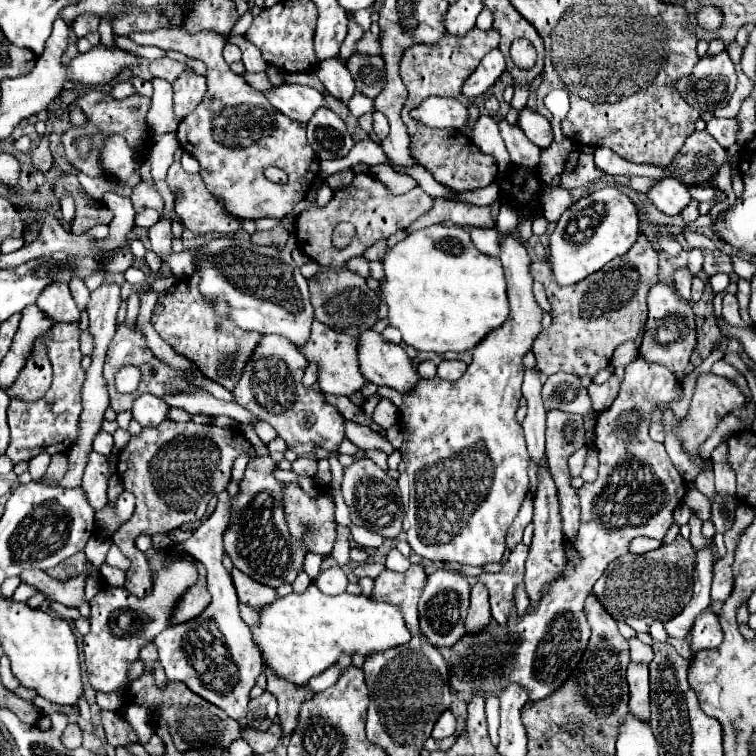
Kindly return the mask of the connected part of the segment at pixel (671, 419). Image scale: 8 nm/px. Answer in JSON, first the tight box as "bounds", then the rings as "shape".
{"bounds":[662,373,746,457],"shape":[[[702,373],[696,379],[696,387],[694,387],[694,395],[692,395],[690,407],[688,407],[688,413],[682,419],[676,419],[672,409],[664,411],[664,417],[662,417],[664,433],[674,433],[682,441],[684,451],[690,457],[698,457],[698,447],[714,431],[714,427],[718,423],[718,417],[728,415],[732,409],[740,409],[744,403],[746,403],[746,397],[742,395],[742,391],[732,381],[728,381],[724,377],[718,377],[714,373]]]}

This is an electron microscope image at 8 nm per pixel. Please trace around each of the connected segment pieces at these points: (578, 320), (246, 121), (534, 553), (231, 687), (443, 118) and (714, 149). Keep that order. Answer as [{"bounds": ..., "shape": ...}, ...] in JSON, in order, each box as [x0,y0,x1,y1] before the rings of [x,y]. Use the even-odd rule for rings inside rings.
[{"bounds":[532,235,658,377],"shape":[[[640,235],[624,257],[616,257],[612,263],[604,265],[604,269],[570,287],[554,287],[548,263],[532,263],[532,277],[544,285],[552,307],[552,327],[546,333],[540,333],[534,341],[538,369],[544,375],[564,371],[578,377],[594,377],[604,369],[620,343],[634,341],[640,335],[648,311],[646,295],[658,281],[658,263],[658,251],[646,235]]]},{"bounds":[156,29,320,221],"shape":[[[158,29],[156,33],[156,47],[184,51],[204,61],[208,67],[208,91],[200,105],[180,121],[176,131],[182,149],[200,161],[200,175],[208,191],[214,197],[222,197],[228,211],[236,217],[254,221],[260,217],[282,219],[292,213],[294,205],[306,197],[306,191],[320,173],[320,159],[316,159],[316,153],[308,145],[306,125],[276,111],[260,91],[252,89],[240,75],[230,71],[222,59],[226,35],[186,33],[176,29]],[[268,165],[280,167],[290,181],[286,185],[270,183],[264,177]]]},{"bounds":[526,471,566,609],"shape":[[[538,471],[538,489],[534,497],[534,537],[530,545],[530,555],[526,559],[526,593],[530,599],[530,609],[536,607],[540,601],[540,591],[544,591],[544,583],[552,583],[560,571],[566,567],[566,555],[564,555],[564,533],[558,513],[558,499],[556,499],[556,483],[552,483],[550,471]]]},{"bounds":[152,491,262,723],"shape":[[[222,491],[218,495],[218,505],[214,513],[208,519],[204,519],[204,523],[196,527],[186,541],[176,543],[166,533],[158,533],[152,537],[152,547],[156,549],[178,547],[194,555],[208,569],[208,591],[212,595],[210,605],[196,619],[164,629],[156,637],[154,645],[158,647],[160,663],[170,681],[186,683],[196,695],[224,709],[226,715],[230,715],[232,719],[244,723],[248,693],[254,687],[256,677],[262,673],[262,657],[254,647],[248,625],[240,619],[238,597],[230,573],[226,573],[226,569],[222,567],[222,555],[224,555],[222,533],[230,521],[230,499],[232,497],[228,495],[228,491]]]},{"bounds":[412,97,468,129],"shape":[[[428,97],[418,109],[412,111],[412,117],[428,127],[460,129],[468,113],[456,97]]]},{"bounds":[672,131,726,185],"shape":[[[694,131],[674,157],[672,167],[680,167],[682,183],[704,185],[716,175],[718,167],[726,159],[726,149],[722,149],[708,131]]]}]

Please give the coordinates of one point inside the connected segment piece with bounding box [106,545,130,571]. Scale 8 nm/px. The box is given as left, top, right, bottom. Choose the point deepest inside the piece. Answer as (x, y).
(115, 558)

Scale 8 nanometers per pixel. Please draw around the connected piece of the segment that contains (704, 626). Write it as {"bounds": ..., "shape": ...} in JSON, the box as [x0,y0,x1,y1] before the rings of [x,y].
{"bounds":[690,609,722,661],"shape":[[[706,609],[696,617],[696,623],[692,625],[692,631],[690,631],[690,651],[692,651],[690,661],[700,651],[718,647],[720,643],[722,643],[722,631],[720,631],[718,619],[716,619],[716,613]]]}

